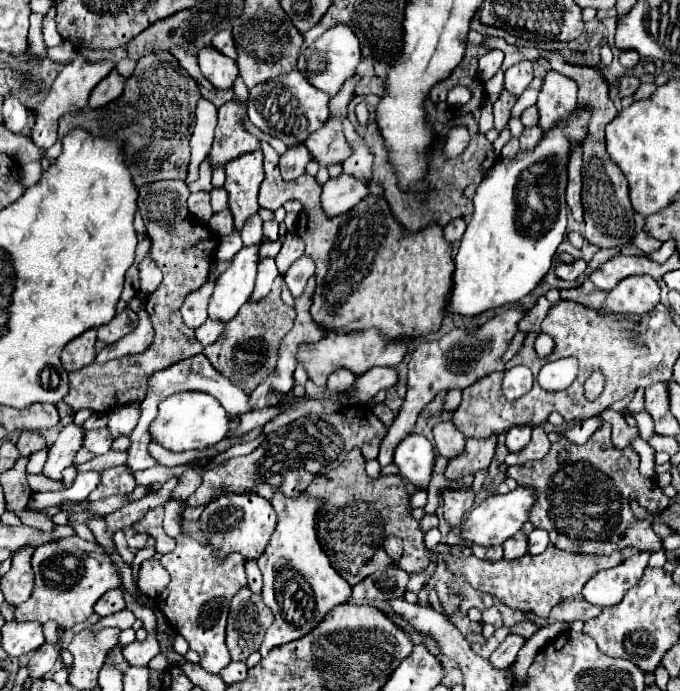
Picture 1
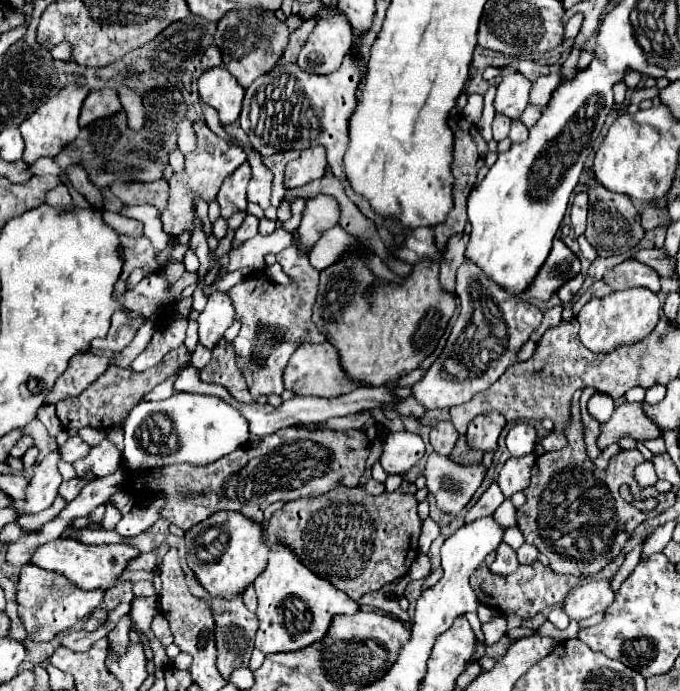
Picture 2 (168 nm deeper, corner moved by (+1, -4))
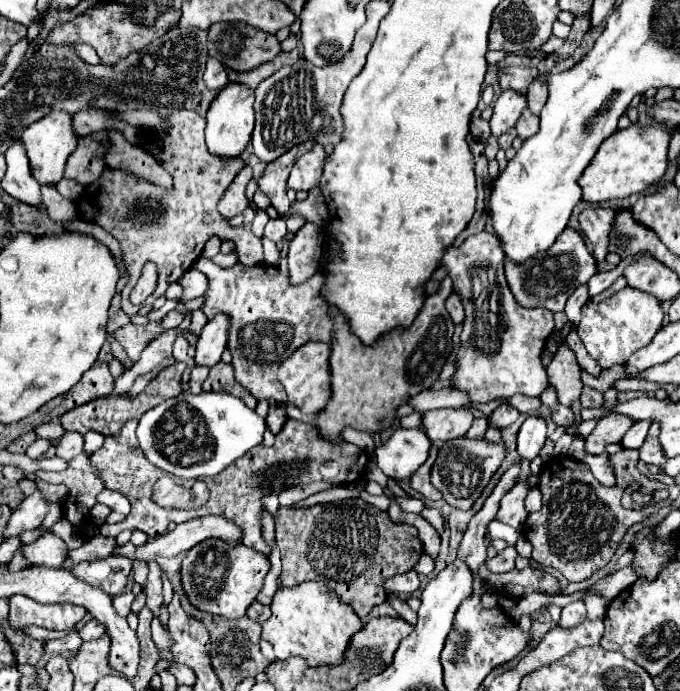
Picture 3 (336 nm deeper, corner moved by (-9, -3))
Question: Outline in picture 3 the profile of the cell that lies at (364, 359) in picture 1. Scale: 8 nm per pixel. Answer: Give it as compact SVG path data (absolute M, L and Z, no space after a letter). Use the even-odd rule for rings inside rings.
M304 343L292 357L282 361L280 371L278 371L278 381L284 385L284 391L288 395L288 403L296 405L302 413L310 415L320 411L328 399L330 399L330 367L328 367L328 357L330 357L330 345L328 343Z

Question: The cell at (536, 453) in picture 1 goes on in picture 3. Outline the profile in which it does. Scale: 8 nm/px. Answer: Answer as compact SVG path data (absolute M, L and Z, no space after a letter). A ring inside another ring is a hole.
M516 483L500 501L500 509L496 513L496 521L506 523L514 529L522 529L528 513L524 509L524 497L530 491L526 483Z

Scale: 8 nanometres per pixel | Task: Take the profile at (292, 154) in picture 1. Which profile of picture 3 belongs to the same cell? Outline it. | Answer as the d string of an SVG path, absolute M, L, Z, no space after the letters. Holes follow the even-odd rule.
M312 141L294 145L288 153L284 153L282 157L278 157L276 161L266 165L266 171L264 171L258 187L270 197L274 209L280 215L288 215L288 209L290 209L290 201L286 197L286 181L288 181L290 169L298 157L302 157L308 149L312 149L312 145L314 145Z

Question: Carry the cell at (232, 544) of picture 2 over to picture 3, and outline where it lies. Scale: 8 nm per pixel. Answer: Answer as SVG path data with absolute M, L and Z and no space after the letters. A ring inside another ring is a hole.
M212 539L202 541L192 551L188 551L180 565L182 589L190 599L192 607L224 619L238 619L246 613L250 603L254 603L256 595L260 593L266 573L268 559L262 553L246 545L228 547L226 543Z

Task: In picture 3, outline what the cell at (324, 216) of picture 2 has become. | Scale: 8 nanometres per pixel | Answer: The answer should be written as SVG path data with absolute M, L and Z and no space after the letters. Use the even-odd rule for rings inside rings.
M306 223L290 241L288 247L288 279L290 285L300 285L318 271L322 255L322 233L314 223Z

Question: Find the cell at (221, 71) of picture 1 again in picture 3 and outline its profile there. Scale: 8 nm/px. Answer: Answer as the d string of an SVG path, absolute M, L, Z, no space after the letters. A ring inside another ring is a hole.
M228 83L218 97L212 101L208 115L206 115L206 147L212 155L234 159L240 157L250 141L252 129L254 129L254 93L246 85Z

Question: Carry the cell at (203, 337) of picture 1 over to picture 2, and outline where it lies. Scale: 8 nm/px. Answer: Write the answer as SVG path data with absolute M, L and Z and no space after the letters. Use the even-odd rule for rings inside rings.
M198 342L198 344L196 344L196 350L192 352L192 360L190 360L190 364L194 364L198 370L202 370L202 368L208 364L210 356L212 356L212 350L206 350L206 348Z

